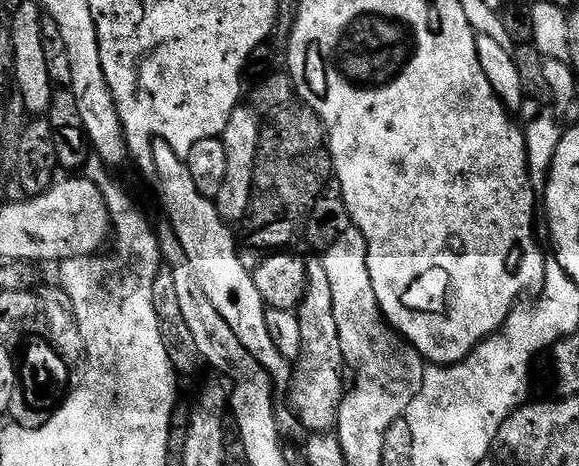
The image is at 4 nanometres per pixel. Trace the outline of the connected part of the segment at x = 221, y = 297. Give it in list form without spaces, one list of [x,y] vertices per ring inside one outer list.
[[[154,139],[153,141],[153,169],[152,174],[157,175],[157,183],[161,186],[161,201],[165,205],[165,215],[168,226],[172,227],[175,237],[179,241],[179,245],[183,245],[183,253],[187,253],[187,261],[191,261],[191,269],[195,273],[195,277],[199,281],[199,285],[203,285],[203,293],[207,293],[207,301],[211,301],[211,305],[215,305],[215,313],[219,313],[219,317],[223,317],[223,321],[227,321],[227,325],[231,325],[231,333],[235,333],[235,337],[242,343],[255,358],[261,362],[261,368],[269,375],[274,384],[278,388],[288,388],[291,383],[291,375],[289,379],[289,363],[283,356],[277,352],[277,343],[273,340],[273,335],[269,332],[269,319],[267,308],[263,297],[259,293],[259,289],[253,280],[253,272],[243,260],[237,256],[237,243],[233,240],[230,224],[221,218],[221,214],[217,211],[217,204],[212,199],[208,199],[203,193],[199,193],[199,189],[195,186],[195,180],[191,178],[189,172],[189,164],[176,151],[171,149],[171,145],[162,139]]]

